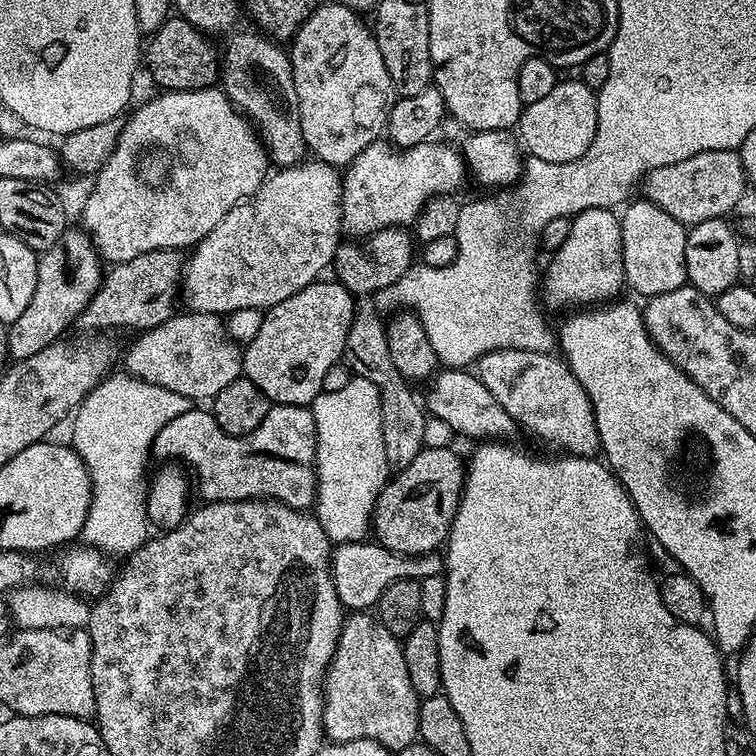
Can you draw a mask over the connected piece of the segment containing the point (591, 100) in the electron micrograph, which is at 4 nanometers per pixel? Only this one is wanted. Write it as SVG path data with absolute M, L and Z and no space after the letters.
M579 78L561 79L539 102L523 105L518 125L518 140L523 151L533 160L542 162L574 162L590 150L598 130L596 92Z

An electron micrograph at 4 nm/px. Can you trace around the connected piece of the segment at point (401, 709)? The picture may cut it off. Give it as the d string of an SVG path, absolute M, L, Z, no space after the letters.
M356 610L345 619L332 665L324 676L324 734L329 741L341 744L351 740L373 740L386 746L389 753L398 754L406 746L417 743L420 735L418 714L421 697L410 686L406 674L403 643L380 621L379 615L368 610Z

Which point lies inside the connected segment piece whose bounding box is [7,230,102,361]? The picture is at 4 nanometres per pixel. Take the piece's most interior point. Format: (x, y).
(69, 274)

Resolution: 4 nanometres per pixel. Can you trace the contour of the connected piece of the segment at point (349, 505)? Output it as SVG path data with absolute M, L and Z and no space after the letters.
M356 376L333 392L321 392L310 407L316 427L314 515L333 545L364 540L370 532L376 500L390 479L386 446L382 442L380 392L374 382Z

